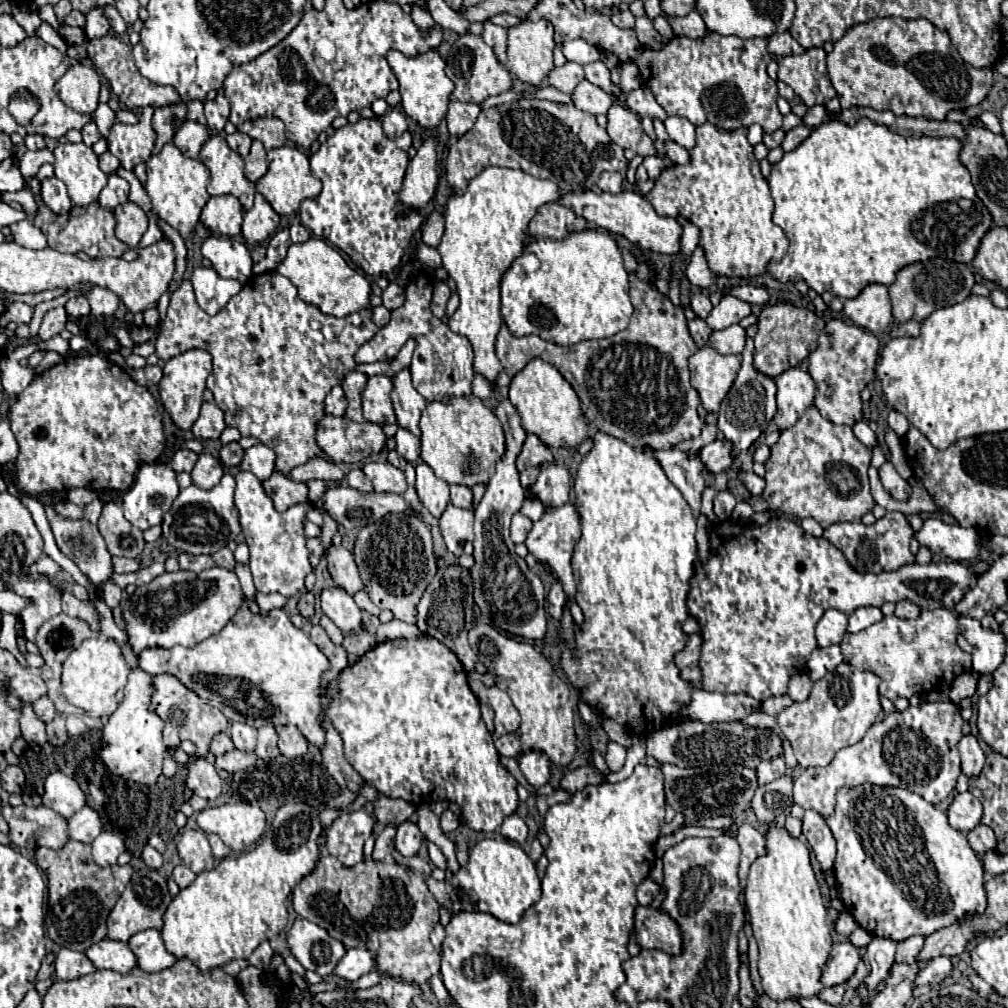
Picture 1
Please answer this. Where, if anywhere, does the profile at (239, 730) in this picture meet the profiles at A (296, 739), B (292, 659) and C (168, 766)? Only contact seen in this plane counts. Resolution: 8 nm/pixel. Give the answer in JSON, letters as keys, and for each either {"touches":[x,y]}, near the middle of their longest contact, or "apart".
{"A":"apart","B":{"touches":[246,723]},"C":"apart"}

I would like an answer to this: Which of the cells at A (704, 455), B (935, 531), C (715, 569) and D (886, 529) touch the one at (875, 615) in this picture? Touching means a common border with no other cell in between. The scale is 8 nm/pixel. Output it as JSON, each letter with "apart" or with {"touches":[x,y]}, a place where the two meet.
{"A":"apart","B":"apart","C":{"touches":[865,606]},"D":"apart"}

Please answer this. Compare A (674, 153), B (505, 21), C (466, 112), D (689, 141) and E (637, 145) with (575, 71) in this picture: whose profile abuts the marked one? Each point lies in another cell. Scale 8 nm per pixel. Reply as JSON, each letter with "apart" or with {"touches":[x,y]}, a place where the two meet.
{"A":"apart","B":"apart","C":"apart","D":"apart","E":"apart"}

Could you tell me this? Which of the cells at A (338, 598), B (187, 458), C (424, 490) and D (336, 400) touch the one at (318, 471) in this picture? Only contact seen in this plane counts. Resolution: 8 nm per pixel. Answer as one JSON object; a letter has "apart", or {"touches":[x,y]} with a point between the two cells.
{"A":"apart","B":"apart","C":"apart","D":"apart"}

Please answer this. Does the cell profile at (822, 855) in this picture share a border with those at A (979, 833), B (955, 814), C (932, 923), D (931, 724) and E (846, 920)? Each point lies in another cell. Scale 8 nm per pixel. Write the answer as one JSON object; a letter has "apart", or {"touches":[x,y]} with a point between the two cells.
{"A":"apart","B":"apart","C":{"touches":[835,844]},"D":{"touches":[816,812]},"E":"apart"}

